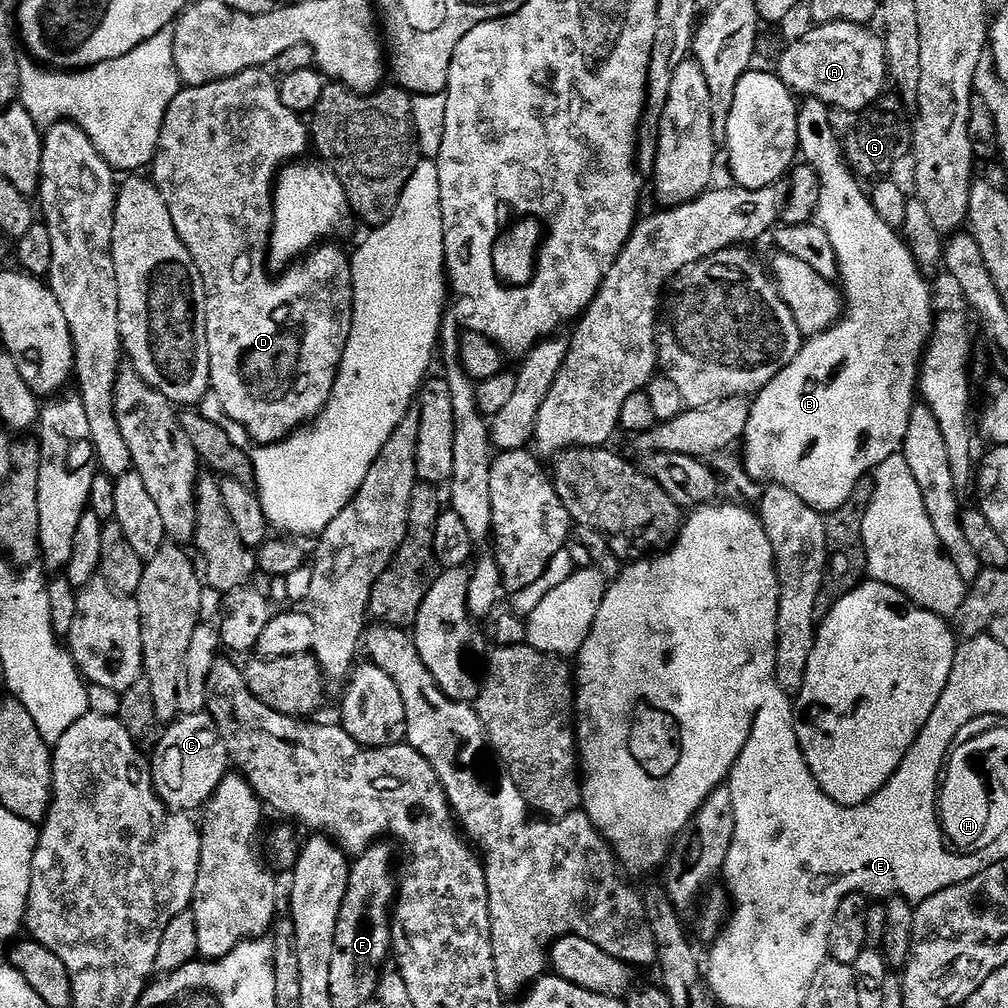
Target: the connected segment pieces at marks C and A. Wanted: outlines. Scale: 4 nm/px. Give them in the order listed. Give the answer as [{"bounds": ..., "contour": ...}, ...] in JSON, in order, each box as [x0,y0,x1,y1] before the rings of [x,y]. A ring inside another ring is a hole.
[{"bounds":[150,710,230,814],"contour":[[[207,710],[181,715],[167,725],[163,729],[160,741],[151,753],[150,763],[152,765],[152,780],[156,783],[156,793],[160,795],[164,805],[171,808],[173,812],[185,814],[191,813],[193,811],[191,808],[203,809],[230,772],[230,761],[224,739],[221,738],[214,718]]]},{"bounds":[776,23,888,112],"contour":[[[826,23],[806,30],[780,56],[776,73],[797,95],[821,101],[846,112],[867,111],[888,84],[885,46],[880,35],[856,23]]]}]

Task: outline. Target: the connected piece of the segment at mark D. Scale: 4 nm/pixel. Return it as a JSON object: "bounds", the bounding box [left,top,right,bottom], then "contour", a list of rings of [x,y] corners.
{"bounds":[150,68,354,445],"contour":[[[251,68],[246,70],[242,74],[234,74],[230,78],[225,80],[215,80],[209,84],[203,84],[197,88],[185,87],[174,98],[174,102],[170,102],[170,106],[166,110],[166,118],[164,119],[164,125],[162,126],[162,134],[160,135],[160,141],[156,147],[156,157],[152,159],[150,165],[150,179],[156,188],[162,194],[162,198],[166,198],[166,210],[170,210],[170,218],[174,218],[174,230],[178,230],[178,238],[182,238],[182,242],[186,246],[186,250],[190,250],[190,258],[194,258],[194,266],[198,266],[198,274],[202,274],[202,286],[206,290],[206,346],[210,346],[210,378],[212,379],[211,391],[218,398],[221,408],[224,410],[224,415],[230,417],[234,422],[241,424],[246,431],[248,431],[249,441],[255,442],[257,445],[261,444],[279,444],[280,441],[286,437],[292,435],[293,432],[305,427],[309,422],[316,419],[321,412],[324,411],[324,407],[328,404],[330,394],[334,390],[334,382],[336,381],[336,375],[340,369],[340,363],[344,357],[344,351],[346,350],[346,342],[350,338],[350,330],[352,329],[352,307],[354,306],[354,290],[352,289],[352,262],[349,253],[343,252],[340,248],[324,248],[328,246],[317,246],[307,253],[303,258],[296,261],[295,264],[283,269],[279,273],[280,276],[277,280],[271,280],[269,269],[266,267],[268,262],[268,240],[272,236],[272,194],[274,191],[274,181],[280,174],[281,168],[289,162],[296,162],[301,159],[300,156],[307,148],[310,148],[310,128],[307,123],[302,121],[301,113],[294,110],[286,110],[286,106],[282,106],[282,98],[280,97],[280,85],[277,77],[273,75],[271,71],[264,68]]]}

